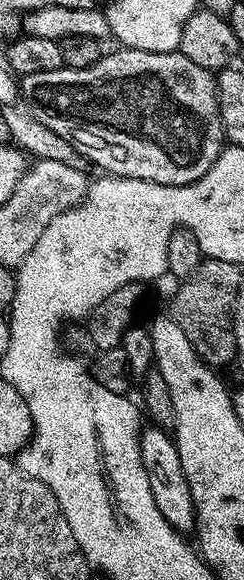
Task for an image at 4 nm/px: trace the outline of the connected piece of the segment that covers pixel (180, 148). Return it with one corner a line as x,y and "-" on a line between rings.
121,47
115,54
100,56
93,67
54,69
21,78
19,89
29,111
49,131
71,142
88,162
112,177
141,179
158,185
191,185
213,167
225,148
223,124
219,114
216,74
197,67
178,51
154,53

